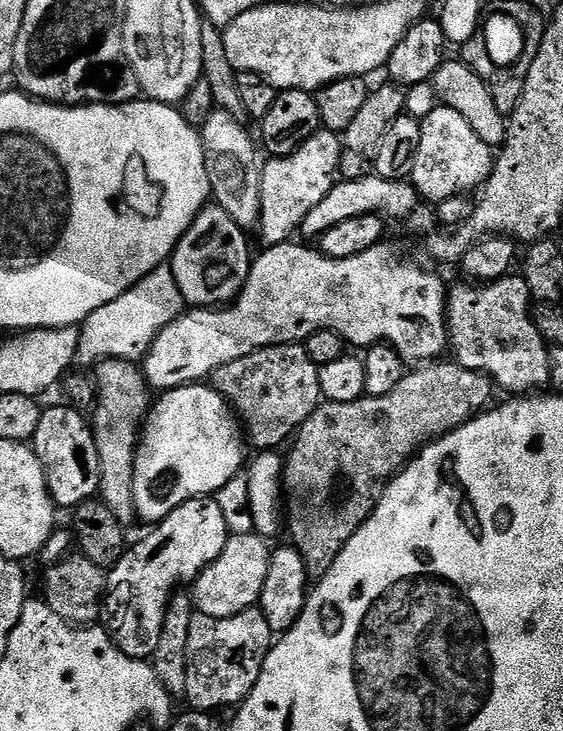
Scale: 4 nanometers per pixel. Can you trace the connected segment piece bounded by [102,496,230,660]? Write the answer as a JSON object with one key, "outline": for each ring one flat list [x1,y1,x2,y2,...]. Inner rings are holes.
{"outline":[[196,496,182,502,182,506,178,506,153,528,156,529,149,536,142,537,133,548,131,545,111,567,106,576,106,591,102,601,106,620,108,616,106,631,109,638,118,646,118,650,122,650,122,654,133,656,135,660,151,658,158,646,158,634,162,634,168,603,172,601,174,593,181,586,191,585,202,574,202,570,206,570,206,566,213,564,218,554,226,550,230,535,222,509,212,496]]}

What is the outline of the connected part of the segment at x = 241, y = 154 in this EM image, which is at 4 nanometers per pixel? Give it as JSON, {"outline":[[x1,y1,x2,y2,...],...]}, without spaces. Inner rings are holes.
{"outline":[[217,110,200,132,200,141,204,144,206,170,215,203,226,210,240,228,252,230,259,225,262,210,262,160,256,157,257,141,256,144,252,141,251,134,242,125,228,112]]}

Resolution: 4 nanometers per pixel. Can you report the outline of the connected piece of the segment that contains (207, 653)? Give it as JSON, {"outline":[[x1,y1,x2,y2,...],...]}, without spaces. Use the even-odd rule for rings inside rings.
{"outline":[[259,607,247,608,242,614,234,614,234,618,210,618,199,614,193,615,190,622,190,642,186,642,188,665,186,666,186,690,183,699,188,700,187,707,197,712,216,712,231,709,243,704,244,699,254,690,258,682,258,674,262,674,262,666,268,657,268,651,274,643,274,633,270,630,270,622,262,615]]}

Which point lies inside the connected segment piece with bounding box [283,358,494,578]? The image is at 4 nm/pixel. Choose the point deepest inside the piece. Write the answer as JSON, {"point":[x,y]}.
{"point":[344,456]}

